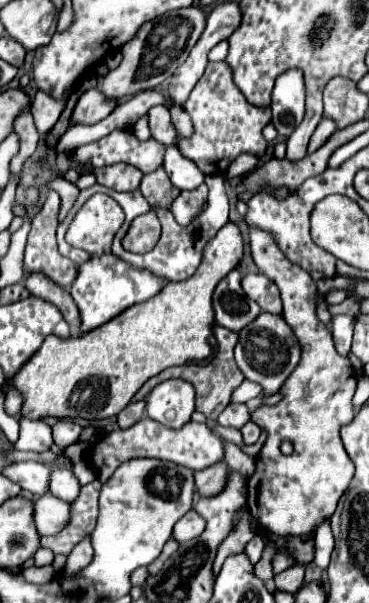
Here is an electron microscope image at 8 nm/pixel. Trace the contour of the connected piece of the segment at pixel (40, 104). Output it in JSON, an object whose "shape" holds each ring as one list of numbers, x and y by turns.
{"shape":[[40,89,36,91,36,97,32,101,32,115,34,115,34,125,40,135,52,129,52,125,58,121,60,113,64,111,64,105,66,105,66,97,54,99,52,95]]}

